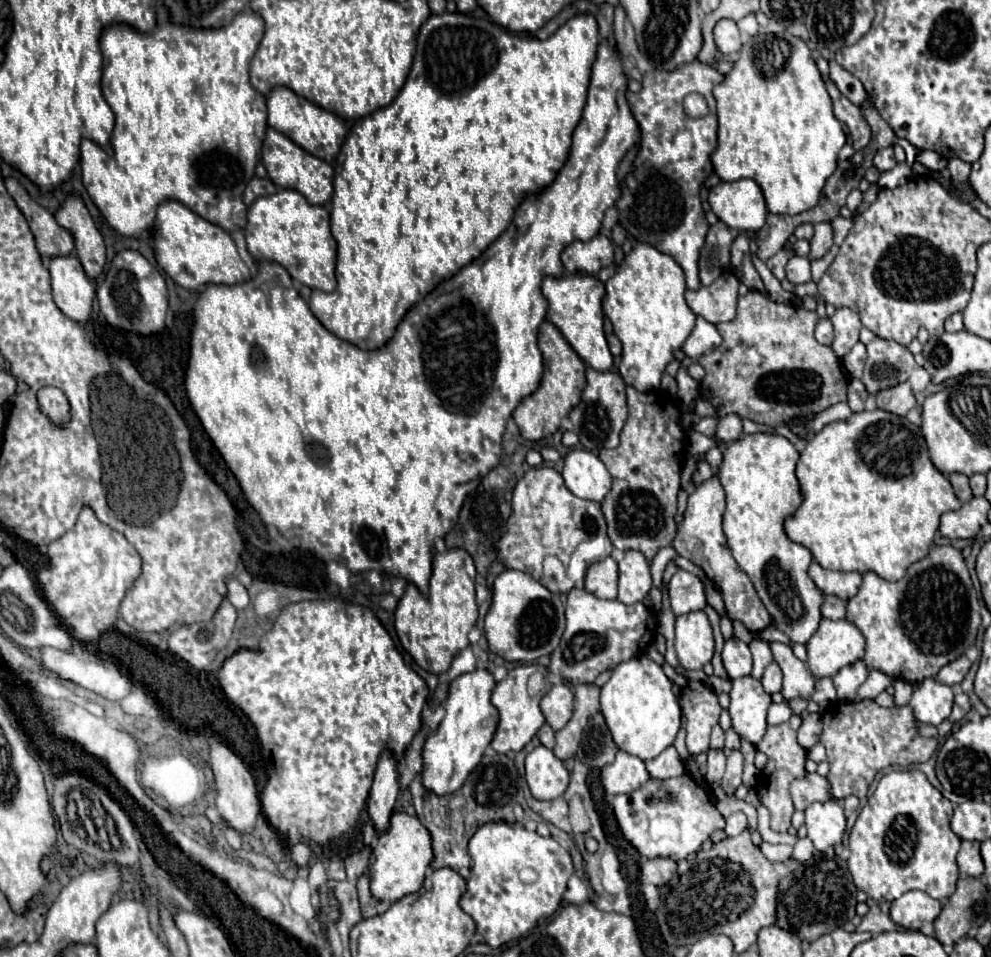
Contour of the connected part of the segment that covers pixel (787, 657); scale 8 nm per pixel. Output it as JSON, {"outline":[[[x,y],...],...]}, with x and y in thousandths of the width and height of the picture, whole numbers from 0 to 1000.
{"outline":[[[778,672],[778,680],[782,687],[782,693],[790,701],[790,720],[788,726],[792,732],[798,730],[818,730],[822,722],[822,707],[816,703],[814,695],[806,691],[796,674],[790,672]]]}

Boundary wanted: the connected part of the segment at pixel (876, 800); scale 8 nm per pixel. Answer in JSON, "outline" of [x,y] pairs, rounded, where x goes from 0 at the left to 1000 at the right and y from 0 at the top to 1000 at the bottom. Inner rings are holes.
{"outline":[[[899,806],[895,810],[889,812],[883,829],[875,835],[875,841],[869,845],[859,870],[857,870],[857,889],[859,889],[859,896],[855,898],[857,902],[857,910],[861,914],[861,923],[865,925],[865,929],[873,931],[875,937],[883,939],[883,941],[903,941],[907,939],[911,933],[919,931],[919,929],[927,929],[927,931],[933,931],[935,935],[939,935],[941,939],[954,939],[954,937],[960,937],[962,935],[962,929],[964,929],[964,923],[966,923],[966,916],[968,916],[968,908],[966,908],[966,902],[964,902],[964,896],[966,896],[966,889],[968,889],[968,883],[970,883],[970,877],[960,868],[958,864],[958,858],[960,858],[960,852],[962,852],[962,841],[958,835],[954,835],[933,812],[933,808],[929,806]]]}

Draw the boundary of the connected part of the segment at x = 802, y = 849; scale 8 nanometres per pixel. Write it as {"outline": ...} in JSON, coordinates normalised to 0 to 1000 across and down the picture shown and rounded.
{"outline":[[[814,875],[806,877],[800,885],[800,898],[806,902],[814,902],[816,896],[820,896],[820,881]]]}

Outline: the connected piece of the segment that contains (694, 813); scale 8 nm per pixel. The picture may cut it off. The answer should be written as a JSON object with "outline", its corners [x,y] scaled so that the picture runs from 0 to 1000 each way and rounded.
{"outline":[[[695,810],[675,816],[655,814],[647,824],[635,831],[621,831],[619,850],[631,877],[653,898],[675,896],[687,900],[695,891],[705,889],[707,881],[715,877],[717,870],[732,864],[732,856],[724,847],[715,822]]]}

